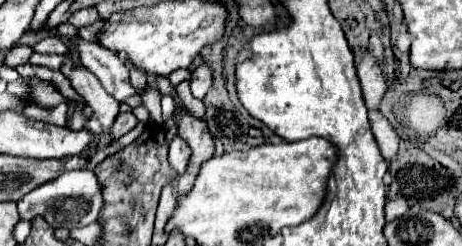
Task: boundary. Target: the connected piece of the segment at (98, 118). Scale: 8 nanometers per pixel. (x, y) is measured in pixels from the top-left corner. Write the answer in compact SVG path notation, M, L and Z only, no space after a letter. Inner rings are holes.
M67 52L65 60L59 68L63 72L63 76L71 82L71 86L75 88L75 92L79 96L85 98L85 102L93 108L93 116L87 120L87 124L83 126L89 132L99 132L101 134L101 144L99 148L105 148L111 144L107 132L111 128L111 124L115 122L121 103L125 103L132 108L139 107L143 104L141 96L136 94L129 97L123 102L117 102L111 94L105 92L105 88L99 84L97 76L91 74L87 68L83 66L75 66L73 56Z

